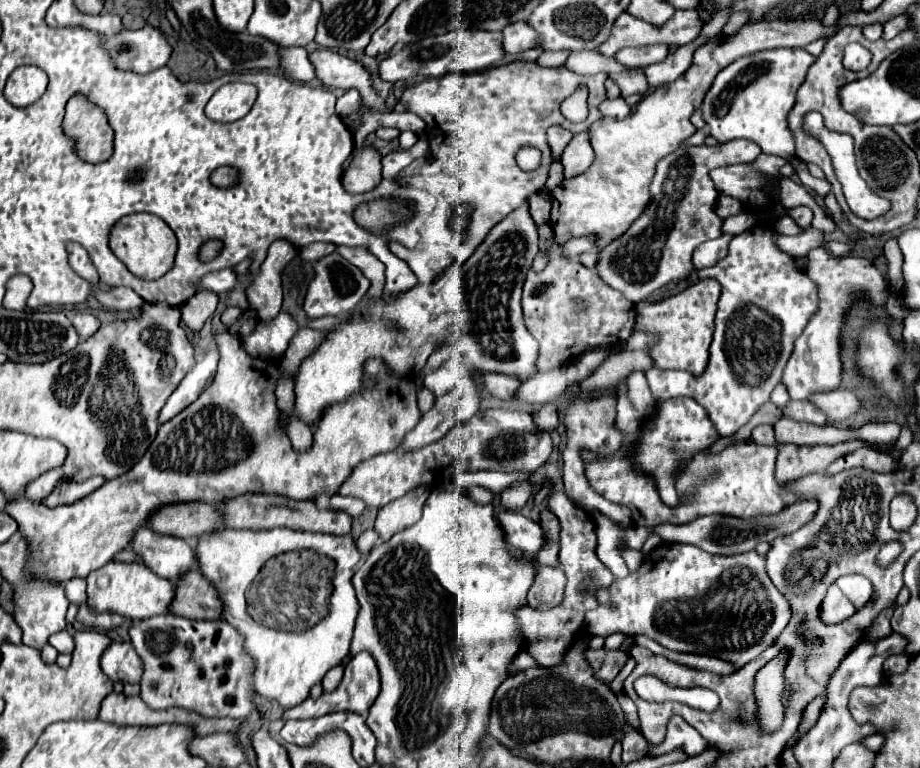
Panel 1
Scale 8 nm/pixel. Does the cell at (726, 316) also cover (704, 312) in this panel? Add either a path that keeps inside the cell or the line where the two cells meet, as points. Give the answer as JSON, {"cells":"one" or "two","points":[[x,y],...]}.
{"cells":"two","points":[[706,368],[710,356],[710,347],[712,347],[714,321],[719,298],[721,297],[721,287],[714,278],[700,279]]}

